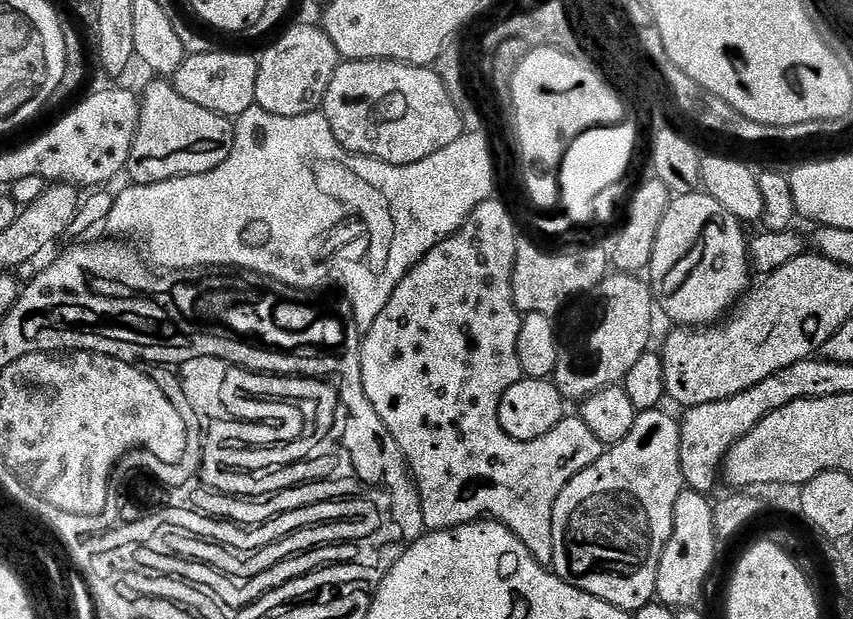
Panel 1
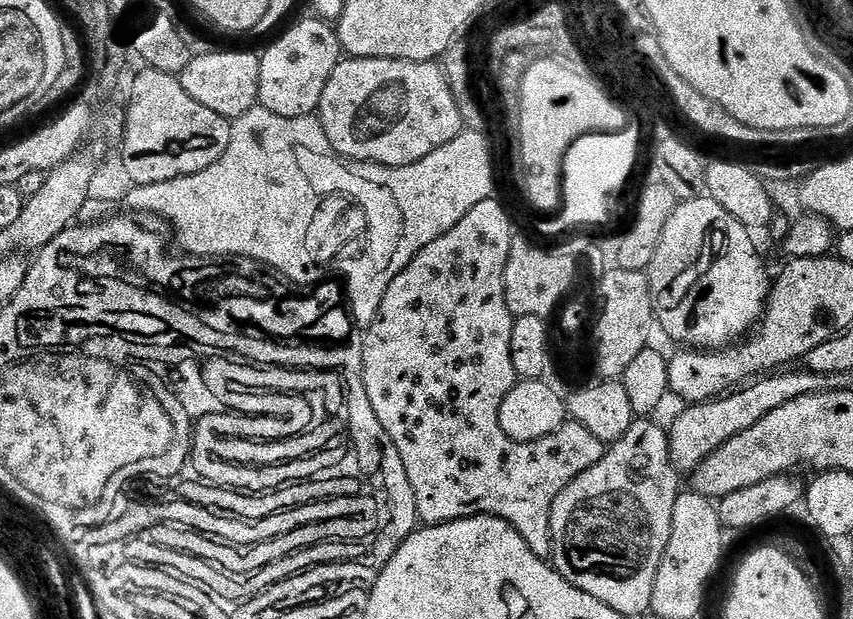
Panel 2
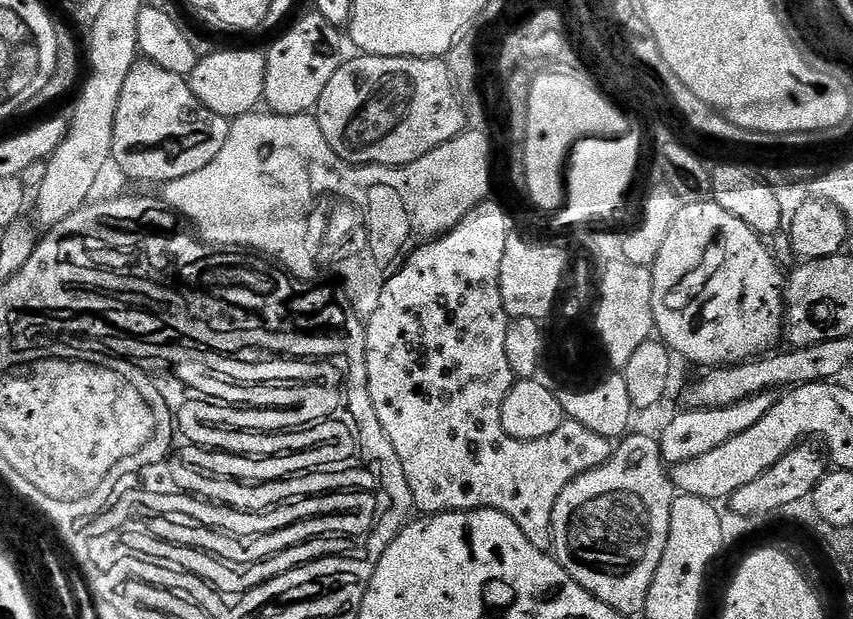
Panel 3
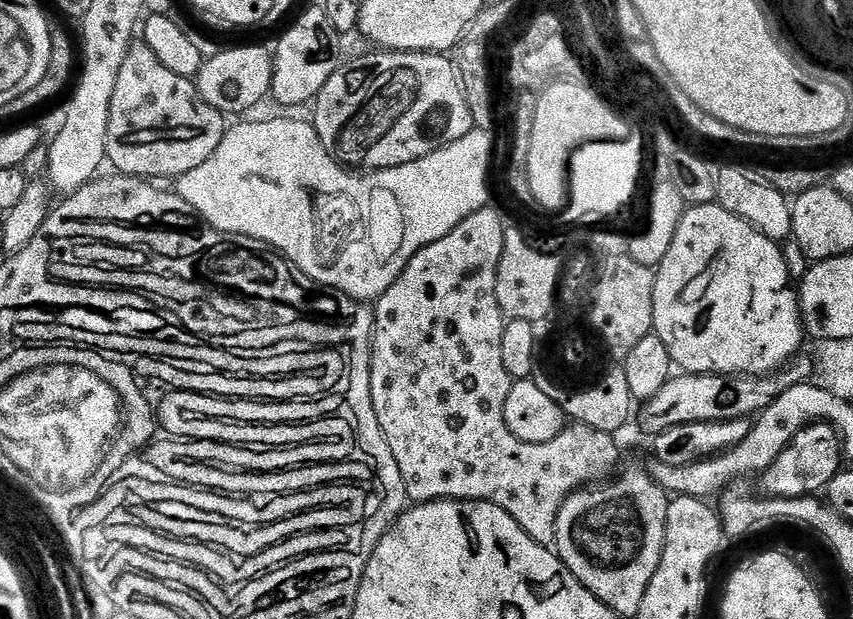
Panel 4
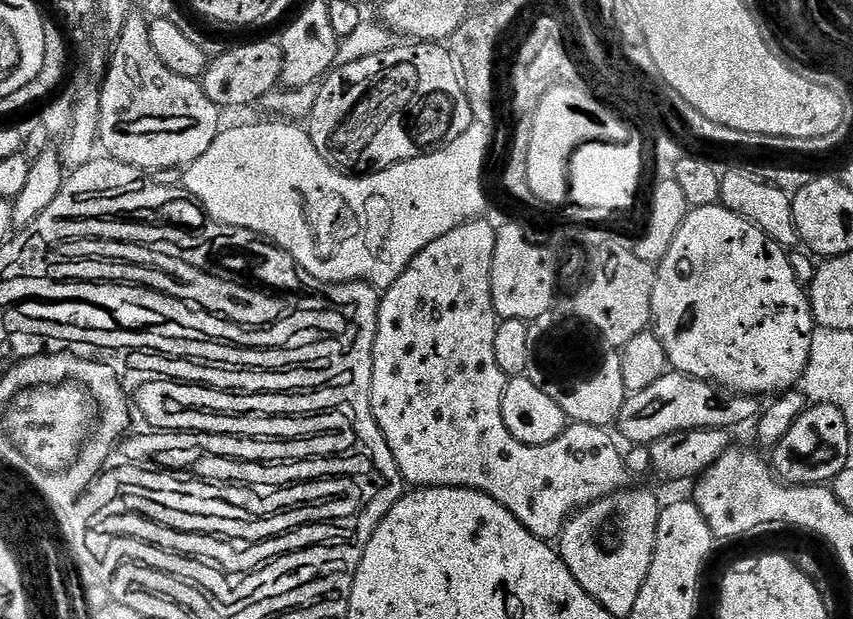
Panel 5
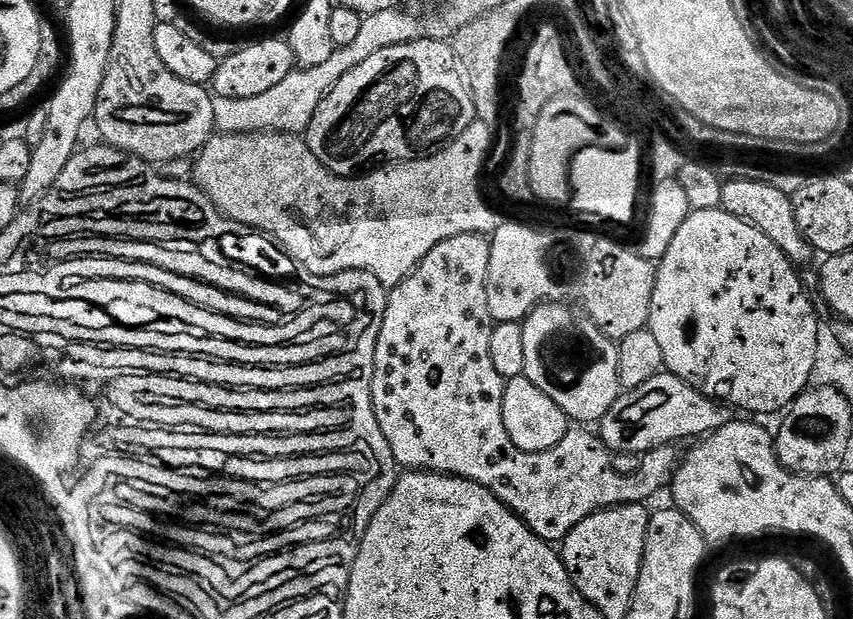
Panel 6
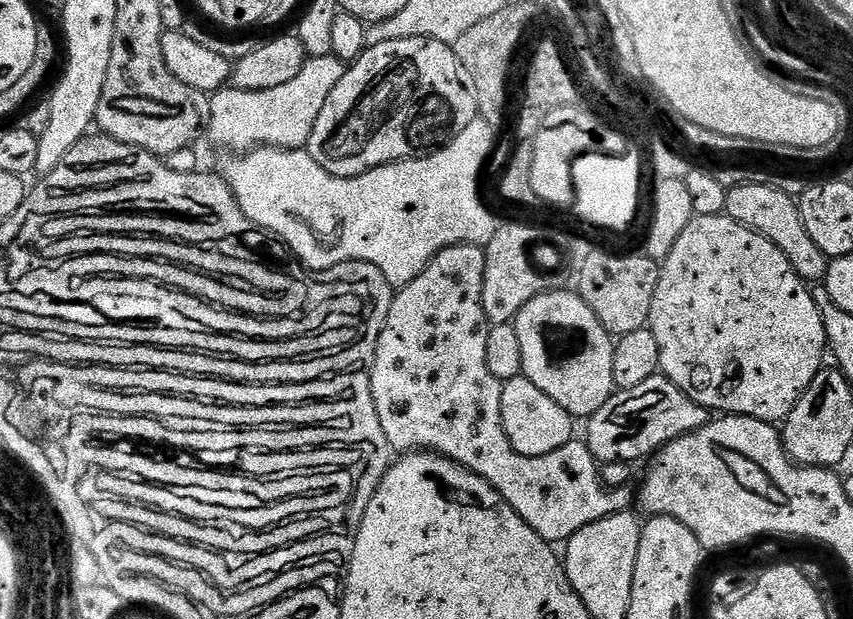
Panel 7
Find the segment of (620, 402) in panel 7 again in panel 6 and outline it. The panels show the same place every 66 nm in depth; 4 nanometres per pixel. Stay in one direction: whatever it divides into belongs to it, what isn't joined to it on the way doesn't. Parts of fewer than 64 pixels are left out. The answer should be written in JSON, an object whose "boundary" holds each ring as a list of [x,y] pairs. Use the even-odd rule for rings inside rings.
{"boundary":[[[667,370],[658,373],[650,382],[638,386],[632,392],[624,392],[610,406],[610,410],[598,421],[598,435],[609,453],[655,453],[661,448],[679,445],[679,440],[691,436],[703,438],[732,423],[734,412],[729,405],[711,400],[706,394],[694,390],[682,378]]]}

